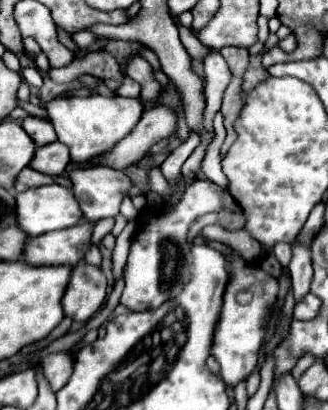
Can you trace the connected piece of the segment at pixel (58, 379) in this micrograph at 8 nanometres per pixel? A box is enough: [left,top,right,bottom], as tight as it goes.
[41,351,77,391]

